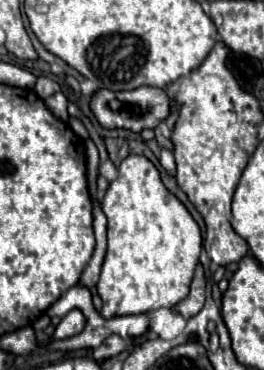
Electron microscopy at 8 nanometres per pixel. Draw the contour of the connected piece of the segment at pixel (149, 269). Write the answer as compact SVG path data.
M128 156L122 160L118 166L118 176L110 182L100 204L108 218L108 252L96 284L96 292L102 298L100 314L108 320L124 314L144 314L158 308L174 308L188 296L194 268L202 250L200 228L190 212L166 190L158 170L144 156Z

